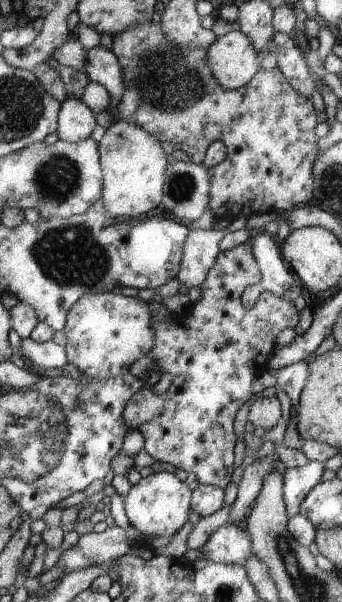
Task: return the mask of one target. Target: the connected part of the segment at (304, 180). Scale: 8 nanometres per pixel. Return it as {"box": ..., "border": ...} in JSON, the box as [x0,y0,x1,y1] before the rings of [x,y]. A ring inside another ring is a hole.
{"box":[112,18,321,221],"border":[[[158,18],[147,23],[132,25],[129,29],[126,29],[122,34],[116,35],[112,38],[112,50],[118,55],[119,61],[122,65],[122,70],[125,73],[126,92],[119,106],[118,118],[122,121],[128,121],[141,127],[144,127],[150,134],[159,138],[162,142],[171,142],[176,149],[184,151],[188,157],[191,158],[196,164],[202,165],[204,158],[206,158],[206,150],[216,142],[220,140],[227,148],[227,154],[225,159],[217,165],[210,167],[209,175],[212,182],[212,188],[210,191],[211,201],[209,204],[209,210],[212,212],[216,220],[226,219],[229,221],[235,218],[244,218],[247,220],[251,216],[257,213],[283,213],[285,210],[291,210],[294,206],[300,206],[300,204],[310,205],[314,202],[316,192],[316,179],[314,178],[313,168],[316,165],[318,155],[321,152],[321,148],[318,147],[318,136],[316,136],[316,126],[320,124],[318,120],[318,113],[312,100],[306,98],[303,94],[300,94],[292,85],[286,75],[275,66],[273,69],[260,69],[260,72],[250,82],[248,89],[229,91],[226,87],[223,87],[218,82],[213,70],[209,67],[209,54],[207,49],[198,47],[178,46],[174,44],[162,30],[161,22]]]}

